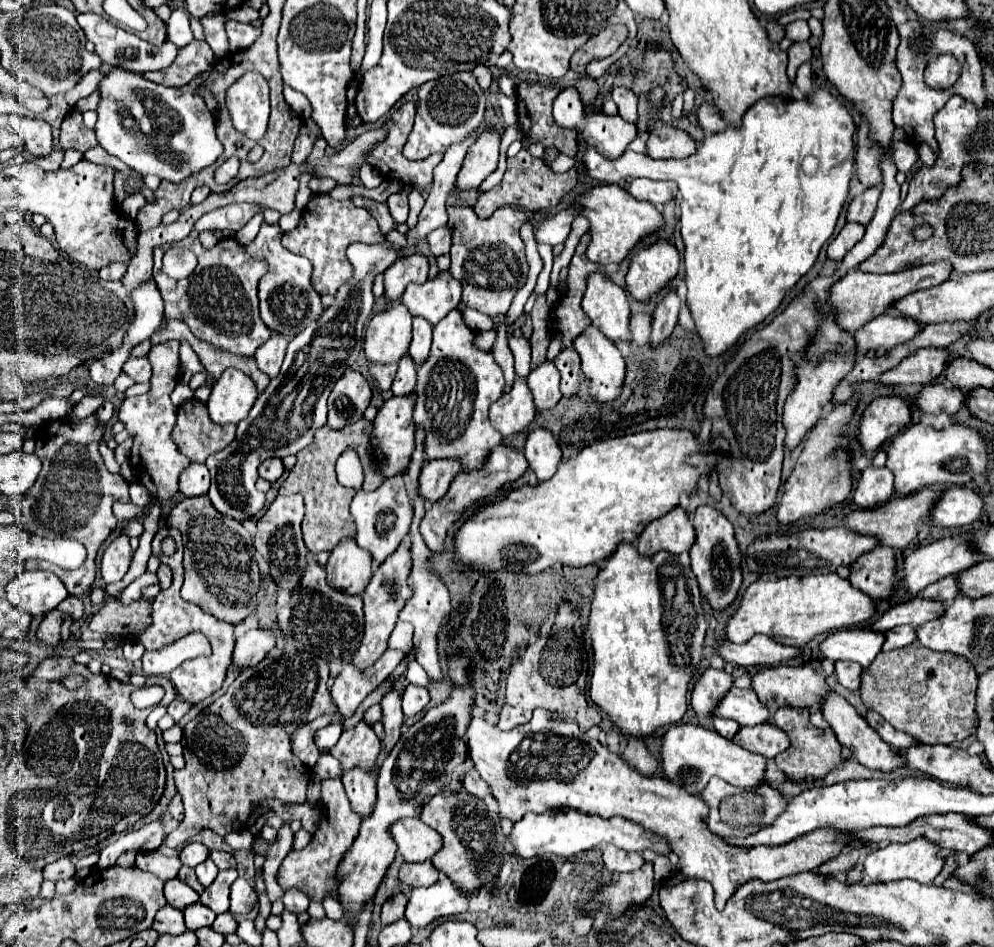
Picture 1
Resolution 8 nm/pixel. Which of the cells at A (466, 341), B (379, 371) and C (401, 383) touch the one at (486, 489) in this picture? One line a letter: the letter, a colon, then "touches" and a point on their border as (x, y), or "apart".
A: touches (484, 459)
B: apart
C: apart

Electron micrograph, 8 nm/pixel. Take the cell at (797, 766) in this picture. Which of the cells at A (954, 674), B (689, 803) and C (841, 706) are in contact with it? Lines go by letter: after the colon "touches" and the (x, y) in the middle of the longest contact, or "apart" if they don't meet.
A: apart
B: apart
C: touches (835, 735)

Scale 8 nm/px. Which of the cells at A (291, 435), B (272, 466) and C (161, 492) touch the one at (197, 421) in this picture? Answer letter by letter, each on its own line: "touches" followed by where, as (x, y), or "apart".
A: touches (225, 446)
B: apart
C: touches (172, 439)

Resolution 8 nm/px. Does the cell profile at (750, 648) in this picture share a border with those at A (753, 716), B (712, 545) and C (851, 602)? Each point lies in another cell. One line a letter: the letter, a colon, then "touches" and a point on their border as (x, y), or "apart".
A: apart
B: apart
C: touches (765, 635)

